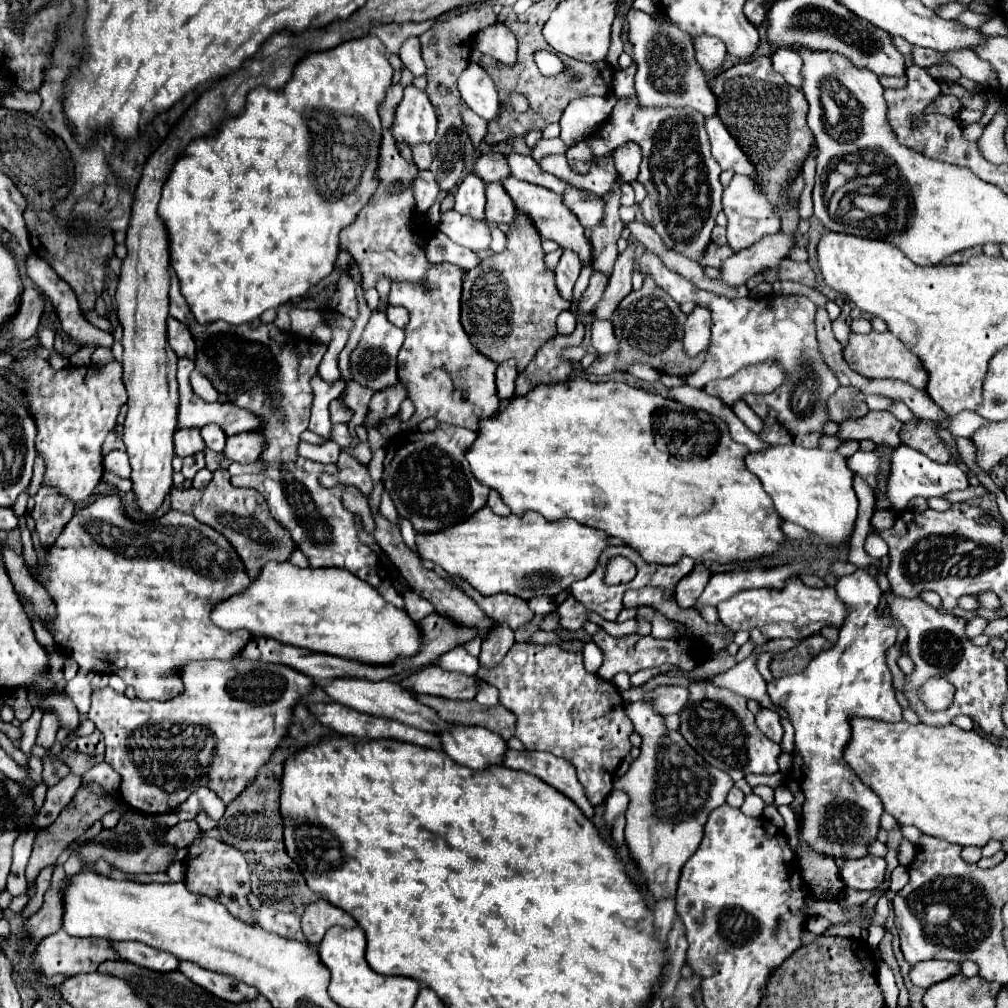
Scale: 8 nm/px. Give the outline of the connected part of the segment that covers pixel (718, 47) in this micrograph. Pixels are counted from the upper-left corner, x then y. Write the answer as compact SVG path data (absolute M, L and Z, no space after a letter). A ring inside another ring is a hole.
M702 35L694 39L694 49L696 49L696 61L704 73L712 73L718 69L724 59L726 59L726 47L720 39L712 35Z

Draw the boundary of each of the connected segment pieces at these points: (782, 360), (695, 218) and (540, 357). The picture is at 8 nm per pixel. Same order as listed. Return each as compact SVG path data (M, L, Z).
M644 253L640 257L640 267L638 267L642 277L652 277L656 281L656 285L660 289L664 289L676 303L684 303L684 301L692 301L698 307L706 307L712 313L712 339L710 339L710 347L706 353L706 361L702 363L700 369L696 369L692 375L686 377L688 385L692 387L704 387L708 381L714 379L726 379L730 375L734 375L740 367L744 365L754 365L754 363L762 363L770 357L776 357L776 361L784 367L784 371L788 373L788 383L784 383L780 389L776 389L770 395L756 395L754 403L750 405L750 409L762 417L762 421L766 423L766 429L760 433L760 439L770 443L770 445L786 445L786 443L796 443L800 447L818 447L818 441L822 437L822 425L828 421L828 413L826 413L826 401L828 397L840 387L838 379L834 377L834 373L826 367L826 363L820 357L818 351L818 341L816 341L816 325L814 325L814 315L816 315L816 305L804 297L804 295L790 295L790 297L780 297L780 295L768 295L768 297L743 297L741 300L722 299L714 293L702 291L696 285L692 285L688 279L684 279L682 275L666 269L666 265L662 263L662 259L654 253Z
M636 65L620 69L614 75L612 93L618 97L612 115L604 121L594 135L590 149L594 157L608 155L620 145L632 141L642 149L640 183L646 187L648 197L640 203L646 223L660 233L664 245L698 261L712 241L716 215L722 209L722 183L720 165L712 159L704 115L690 107L640 107L634 87Z
M578 323L578 327L574 329L572 335L556 335L554 339L550 339L550 341L536 353L536 357L532 359L532 363L530 363L522 373L518 373L518 379L516 379L516 395L514 395L512 399L524 397L528 391L532 391L532 389L538 387L538 385L550 385L550 383L562 383L562 381L566 381L566 379L570 377L570 373L572 373L572 363L570 363L570 361L562 361L558 355L560 355L560 351L562 351L564 347L568 347L568 345L580 345L580 343L582 343L582 337L584 337L584 327L582 327L582 323Z

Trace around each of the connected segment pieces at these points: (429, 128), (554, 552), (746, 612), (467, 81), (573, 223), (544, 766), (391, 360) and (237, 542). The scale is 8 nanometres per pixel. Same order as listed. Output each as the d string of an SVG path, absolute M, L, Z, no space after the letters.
M414 85L404 89L404 99L396 109L392 135L408 145L430 143L436 135L436 113L428 95Z
M482 507L480 511L476 511L476 515L464 519L464 523L446 527L444 531L436 531L436 535L416 533L416 547L422 559L440 565L448 575L464 579L470 587L486 597L508 593L520 599L532 599L540 595L558 595L560 591L566 591L574 581L586 579L596 569L600 553L608 547L608 535L604 531L576 523L574 519L560 519L556 523L550 523L542 515L536 515L532 511L528 511L524 517L498 517L488 511L488 507Z
M788 577L782 589L746 589L732 595L732 599L718 603L718 617L732 631L750 631L758 627L766 639L802 639L806 635L820 633L822 627L840 629L848 617L848 607L840 601L834 587L812 589L806 587L798 577Z
M470 63L466 71L460 75L458 91L462 99L468 103L468 107L486 121L492 121L498 115L500 101L496 87L490 75L478 63Z
M512 177L504 179L502 185L504 185L504 189L508 191L508 195L512 197L516 209L520 209L520 211L524 211L526 215L530 215L530 219L534 221L536 229L540 231L540 235L542 235L544 239L556 241L562 249L576 251L576 255L580 255L582 265L592 265L592 245L590 245L590 241L586 239L584 227L580 227L580 221L576 219L576 215L572 215L572 211L568 211L568 207L564 207L560 195L556 195L556 193L552 193L552 191L546 191L544 187L536 187L536 185L532 185L532 183L516 181L516 179L512 179Z
M508 749L508 755L504 759L504 767L518 769L518 771L540 777L542 781L546 781L548 785L552 785L554 789L558 789L560 793L570 797L582 809L582 813L588 815L588 819L594 817L596 809L588 801L586 791L584 791L584 787L580 785L580 781L576 777L574 765L568 763L566 759L554 757L552 753L512 751L512 749Z
M374 311L358 347L350 353L350 373L352 381L360 383L362 387L368 387L372 391L382 391L384 387L392 387L392 383L398 383L396 373L396 357L404 343L404 329L398 329L386 319L384 311Z
M226 469L214 471L214 479L204 489L194 489L194 487L184 489L184 491L172 489L170 499L172 499L172 509L194 515L198 521L210 525L212 529L216 529L218 533L228 537L228 541L238 551L238 555L244 561L246 571L252 579L256 579L256 575L260 575L260 567L264 567L264 563L268 563L268 561L284 563L296 551L296 543L294 543L294 539L290 539L290 533L284 527L280 527L276 523L276 519L272 519L266 499L256 489L232 487L230 475Z

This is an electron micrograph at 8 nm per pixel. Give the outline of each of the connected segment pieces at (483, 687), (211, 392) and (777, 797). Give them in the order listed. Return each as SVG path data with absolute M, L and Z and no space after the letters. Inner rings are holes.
M480 683L480 693L476 695L476 701L478 701L480 705L484 705L484 707L496 707L496 705L500 703L496 687L492 687L492 685L488 685L488 683Z
M192 371L190 375L190 383L192 383L192 389L198 397L202 397L204 401L216 401L218 399L218 391L212 387L210 379L204 379L204 375L200 375L200 371Z
M780 786L774 790L774 804L778 807L781 805L789 805L792 802L792 793L785 786Z

